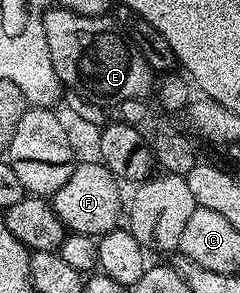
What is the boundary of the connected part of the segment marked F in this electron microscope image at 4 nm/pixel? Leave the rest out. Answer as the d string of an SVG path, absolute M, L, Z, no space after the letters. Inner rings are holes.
M100 160L94 162L78 161L74 165L67 184L51 196L51 205L59 220L70 234L91 234L100 236L118 229L123 218L123 198L121 202L122 183L105 167Z

